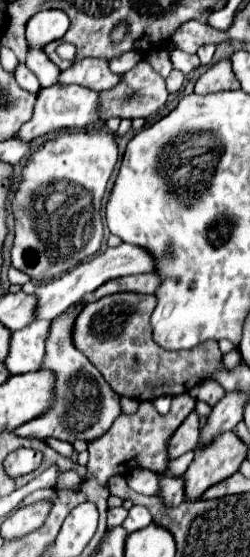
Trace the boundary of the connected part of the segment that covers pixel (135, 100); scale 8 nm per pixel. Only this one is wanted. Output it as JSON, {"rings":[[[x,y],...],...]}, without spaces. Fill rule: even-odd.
{"rings":[[[140,61],[114,89],[104,93],[104,115],[102,121],[110,117],[136,119],[154,115],[168,99],[168,91],[164,79],[146,63]]]}

